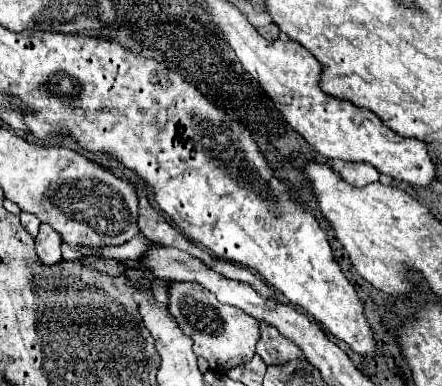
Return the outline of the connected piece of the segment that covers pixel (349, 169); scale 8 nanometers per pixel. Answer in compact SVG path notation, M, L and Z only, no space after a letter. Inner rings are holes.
M363 161L361 163L345 163L341 167L339 175L347 183L351 183L355 187L363 187L363 185L369 185L369 183L373 183L373 181L379 179L379 171L373 165L367 165Z

